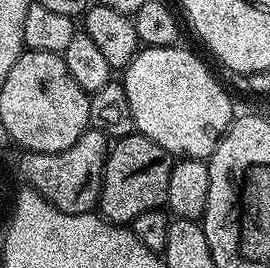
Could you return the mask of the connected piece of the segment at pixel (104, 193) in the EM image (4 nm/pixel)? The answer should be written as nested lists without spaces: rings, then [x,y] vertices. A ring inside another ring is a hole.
[[[135,132],[117,139],[102,169],[97,213],[107,222],[130,224],[140,212],[163,209],[168,196],[168,176],[172,176],[174,164],[171,154],[148,136]]]

